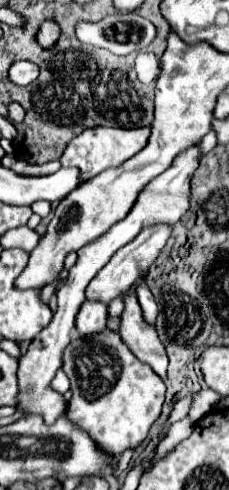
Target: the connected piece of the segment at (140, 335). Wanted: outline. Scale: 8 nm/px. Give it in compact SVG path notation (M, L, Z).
M133 289L127 291L125 295L125 309L121 313L119 333L139 361L151 365L151 369L161 379L167 377L167 365L169 365L169 357L165 353L167 349L163 349L163 343L159 341L155 327L143 321L143 311L137 303Z

